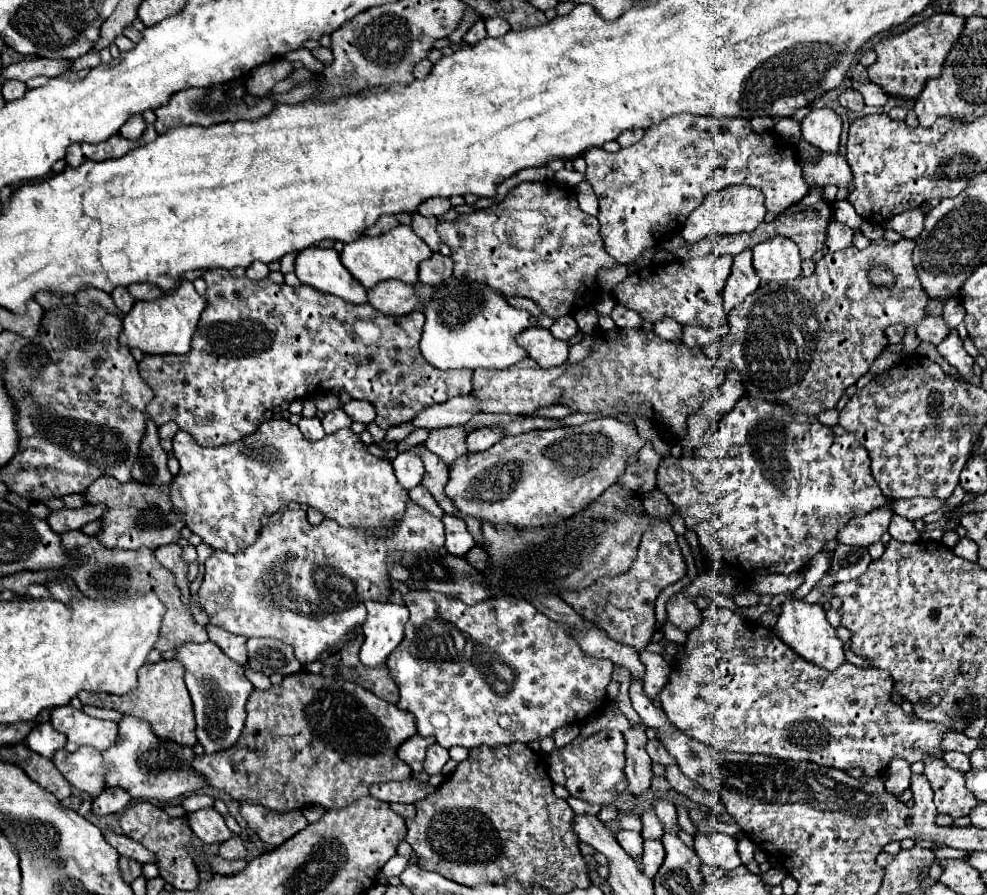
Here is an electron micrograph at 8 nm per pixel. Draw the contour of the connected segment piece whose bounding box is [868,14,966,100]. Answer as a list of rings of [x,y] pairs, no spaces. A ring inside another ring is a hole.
[[[934,14],[906,32],[892,34],[882,38],[874,50],[878,54],[876,62],[868,68],[870,82],[878,84],[888,96],[900,96],[906,100],[916,100],[928,78],[934,78],[942,72],[944,58],[948,56],[956,36],[960,36],[964,28],[964,18],[954,14]]]

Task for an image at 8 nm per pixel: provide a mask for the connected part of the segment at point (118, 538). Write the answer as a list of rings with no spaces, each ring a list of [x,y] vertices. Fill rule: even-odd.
[[[98,478],[86,492],[88,504],[106,504],[106,514],[102,516],[102,532],[98,534],[98,540],[106,548],[126,548],[126,550],[138,550],[142,546],[156,550],[164,544],[178,542],[180,530],[184,526],[182,514],[174,512],[170,502],[170,486],[146,486],[140,482],[118,482],[116,478]]]

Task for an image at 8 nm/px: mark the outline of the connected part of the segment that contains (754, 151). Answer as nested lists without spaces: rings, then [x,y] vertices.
[[[676,114],[662,120],[658,126],[648,128],[638,144],[620,148],[614,154],[606,152],[604,148],[590,148],[584,152],[584,160],[588,164],[586,180],[592,184],[600,202],[600,236],[606,244],[606,252],[620,264],[636,262],[636,258],[640,258],[644,250],[656,248],[666,236],[680,232],[686,224],[688,214],[696,210],[708,194],[726,186],[746,184],[762,190],[765,207],[774,214],[784,212],[788,206],[794,206],[800,202],[800,198],[804,198],[804,194],[808,194],[794,146],[784,142],[776,134],[752,132],[746,118]]]

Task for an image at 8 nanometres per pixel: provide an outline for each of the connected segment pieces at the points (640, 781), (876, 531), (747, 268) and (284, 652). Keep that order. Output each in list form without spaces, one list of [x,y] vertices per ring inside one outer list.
[[[632,724],[624,734],[626,742],[626,778],[628,778],[628,790],[632,794],[646,794],[652,780],[652,760],[646,754],[646,726],[644,724]]]
[[[888,506],[876,508],[866,516],[852,518],[840,534],[836,534],[838,544],[850,544],[850,546],[870,546],[880,540],[880,536],[888,530],[892,518],[892,510]]]
[[[742,250],[734,256],[732,274],[728,276],[724,288],[724,310],[726,314],[738,306],[748,294],[752,294],[760,286],[760,278],[752,266],[752,250]]]
[[[250,638],[248,640],[248,666],[266,676],[270,674],[294,674],[302,670],[302,664],[296,660],[292,646],[276,642],[274,638]]]

